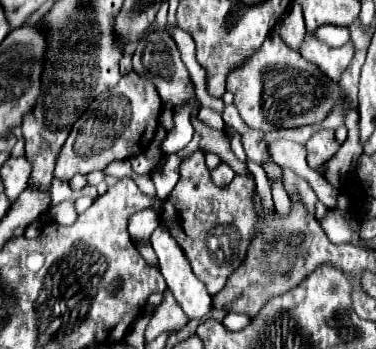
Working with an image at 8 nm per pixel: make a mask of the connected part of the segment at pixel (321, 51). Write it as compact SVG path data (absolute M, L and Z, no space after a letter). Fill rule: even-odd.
M307 35L301 47L301 55L305 59L309 59L311 63L315 63L331 81L341 81L343 71L349 67L353 55L355 55L355 47L353 43L345 43L343 47L327 47L321 41L317 41L313 35Z

